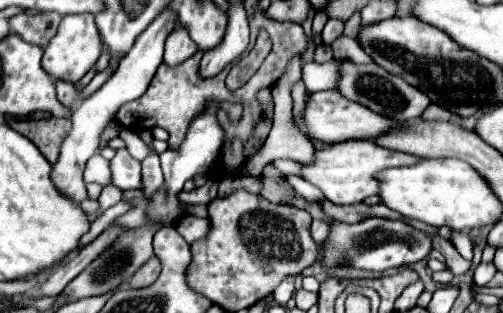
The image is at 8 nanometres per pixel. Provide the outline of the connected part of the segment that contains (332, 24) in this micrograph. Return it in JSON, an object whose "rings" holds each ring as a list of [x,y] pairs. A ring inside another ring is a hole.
{"rings":[[[330,18],[324,26],[324,32],[322,32],[322,40],[328,44],[334,36],[342,36],[342,30],[344,30],[344,20],[338,20],[338,18]]]}

